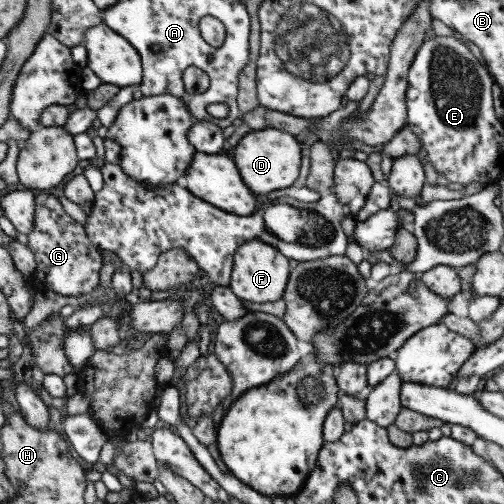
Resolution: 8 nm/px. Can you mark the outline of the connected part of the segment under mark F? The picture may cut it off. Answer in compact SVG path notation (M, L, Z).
M259 239L241 243L232 256L229 290L241 301L273 302L281 298L290 274L291 260Z

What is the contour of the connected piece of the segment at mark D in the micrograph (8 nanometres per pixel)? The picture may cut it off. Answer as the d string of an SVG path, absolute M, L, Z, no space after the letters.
M275 128L245 133L229 156L234 161L245 186L255 194L266 194L293 185L301 166L301 148L295 135Z

